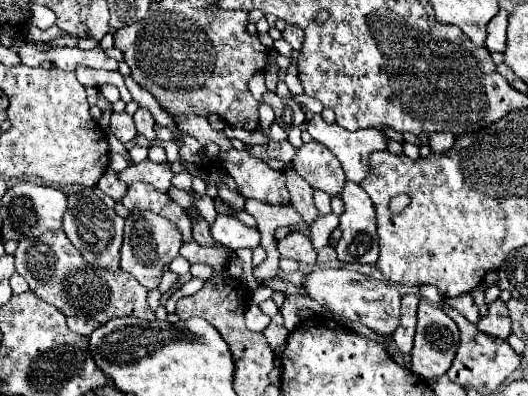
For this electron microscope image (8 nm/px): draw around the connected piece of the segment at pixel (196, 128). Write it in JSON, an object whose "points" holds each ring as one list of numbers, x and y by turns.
{"points":[[186,117,184,121,176,123,182,131,186,131,188,135,192,135,202,147,210,145,210,143,216,143,220,147,220,151,230,151,232,149,232,143,230,139,222,133,222,131,214,131,208,123,206,117]]}

